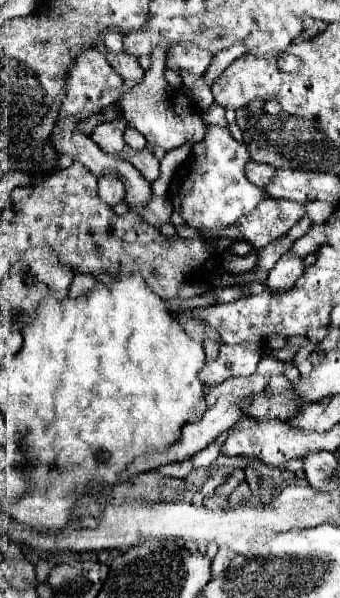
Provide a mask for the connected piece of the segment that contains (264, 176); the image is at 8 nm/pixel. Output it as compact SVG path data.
M250 161L246 165L246 177L248 177L248 181L254 183L254 185L258 185L258 187L264 187L270 181L270 177L274 175L274 171L276 169L272 165L256 163L256 161Z

